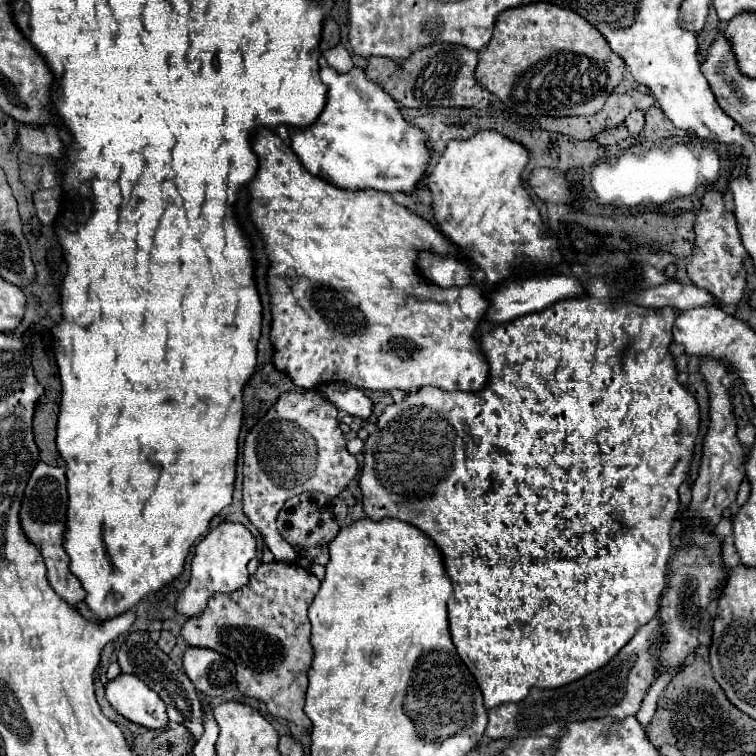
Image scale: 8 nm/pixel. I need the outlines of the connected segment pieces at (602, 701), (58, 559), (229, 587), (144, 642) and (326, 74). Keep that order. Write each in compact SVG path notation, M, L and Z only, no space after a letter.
M654 617L648 625L644 625L620 655L608 663L608 667L602 667L600 671L586 675L584 679L578 679L576 683L568 683L560 689L552 691L532 691L524 701L518 703L504 703L500 707L494 707L488 711L488 727L486 737L488 739L516 739L516 737L534 737L534 735L548 735L548 737L560 737L566 731L566 725L580 719L598 719L598 717L628 717L636 715L640 709L640 703L644 699L646 689L654 681L654 649L656 645L656 629L658 629L658 617Z
M38 461L34 467L30 481L24 491L22 507L20 507L20 525L28 541L38 547L38 551L44 557L46 563L46 577L50 587L68 603L76 605L84 601L86 591L80 583L80 579L70 571L70 559L64 551L64 535L66 535L66 511L68 511L68 493L66 493L66 473L62 467L46 465L44 461Z
M220 523L212 533L208 533L198 545L196 553L190 565L190 581L186 589L178 595L176 601L176 613L190 619L198 617L206 605L208 599L216 593L234 593L242 589L248 583L248 571L246 565L248 561L256 555L256 539L244 525L236 523Z
M146 631L140 633L128 633L124 635L120 647L118 647L118 663L122 667L122 673L132 673L138 679L142 679L152 691L156 691L160 695L160 699L166 703L168 709L168 719L174 723L182 723L184 727L188 727L192 741L198 741L202 735L202 727L200 727L200 695L196 691L196 687L192 685L192 681L188 679L188 675L150 639L150 635Z
M322 67L320 77L330 89L324 111L314 125L306 129L290 129L292 149L296 151L304 167L308 167L312 175L320 175L324 181L348 191L376 189L384 193L412 193L426 175L432 157L432 151L428 147L428 135L424 135L424 131L404 119L392 95L388 95L378 83L370 81L364 69L354 67L348 73L338 73L330 67Z

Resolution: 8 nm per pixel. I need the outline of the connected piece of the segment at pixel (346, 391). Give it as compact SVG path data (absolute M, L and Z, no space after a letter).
M328 383L322 385L320 391L340 409L354 417L368 419L372 415L372 401L370 397L356 387L348 387L346 383Z

